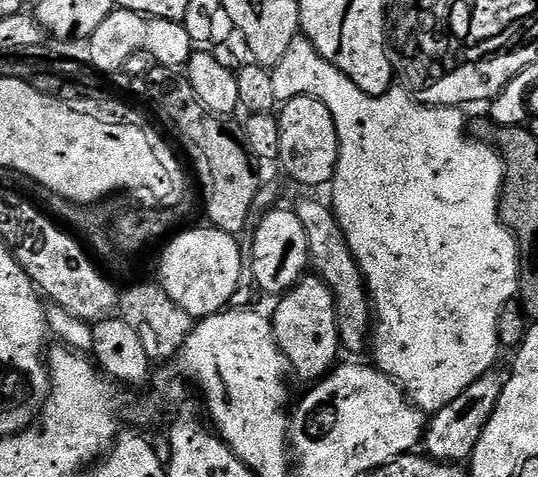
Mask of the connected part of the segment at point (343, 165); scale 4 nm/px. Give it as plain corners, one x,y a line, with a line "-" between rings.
296,38
292,41
289,48
285,50
284,57
281,58
279,64
276,64
274,68
270,69
270,74
273,78
273,94
275,95
276,101
286,102
292,100
295,96
312,96
321,102
325,102
325,106
329,106
329,114
333,114
333,122
337,126
337,138
339,139
339,157
337,158
337,166
335,167
335,176
329,185
329,191
331,191
329,205
332,212
335,213
336,222
339,223
344,238
347,240
348,248
351,251
353,259
356,260
360,274
363,275
363,283
366,285
366,292
370,299
370,311
373,313
373,327
369,332
369,350
371,348
372,354
375,355
375,360
373,359
374,367
378,368
380,372
384,372
387,376
390,376
391,379
403,389
407,398
411,400
416,408
422,410
424,413
434,414
444,402
451,399
452,396
456,396
463,387
470,384
476,373
482,369
479,367
498,350
499,315
502,314
503,307
507,304
507,299
509,299
510,296
514,297
519,291
519,243
515,241
515,235
512,234
511,231
504,226
502,220
499,219
499,193
503,191
503,158
490,143
488,143
489,145
482,144
481,141
474,140
474,138
479,139
474,135
471,135
472,137
467,136
467,128
469,132
469,120
467,124
466,118
463,117
464,109
462,107
448,106
445,104
424,104
416,99
416,97
415,101
405,89
399,88
399,86
392,87
389,93
390,98
376,98
365,94
365,90
353,86
350,78
345,74
341,74
341,70
337,70
337,66
333,66
328,60
321,58
319,51
305,38

